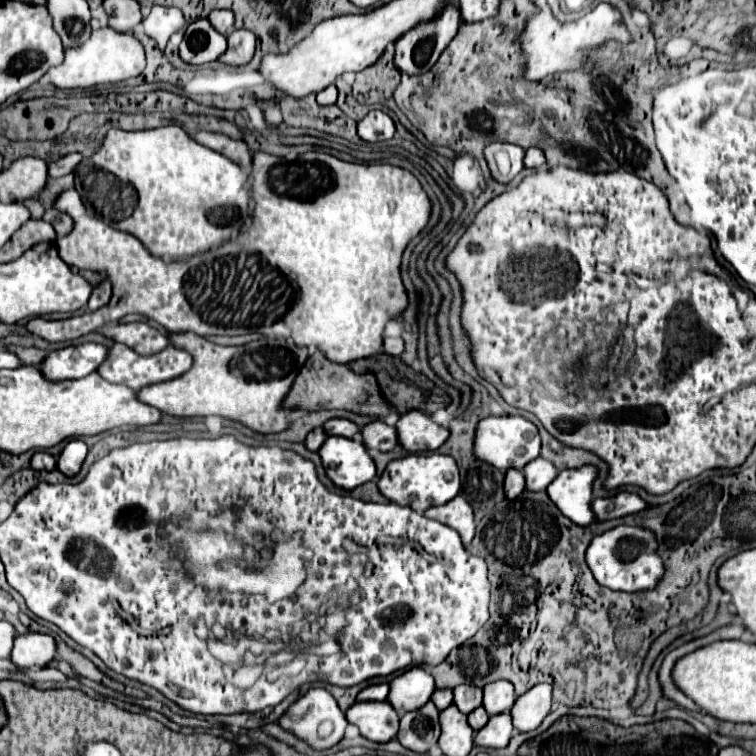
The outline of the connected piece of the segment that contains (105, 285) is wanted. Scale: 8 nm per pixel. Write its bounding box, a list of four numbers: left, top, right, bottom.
[88,280,112,310]

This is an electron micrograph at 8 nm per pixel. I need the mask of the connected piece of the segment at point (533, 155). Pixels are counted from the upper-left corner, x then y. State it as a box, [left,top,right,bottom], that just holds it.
[524,148,546,168]

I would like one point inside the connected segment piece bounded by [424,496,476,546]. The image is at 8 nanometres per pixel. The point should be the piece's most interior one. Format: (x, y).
(458, 514)

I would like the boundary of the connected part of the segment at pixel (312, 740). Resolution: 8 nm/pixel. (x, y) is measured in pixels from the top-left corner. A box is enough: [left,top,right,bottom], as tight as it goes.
[280,688,348,750]

